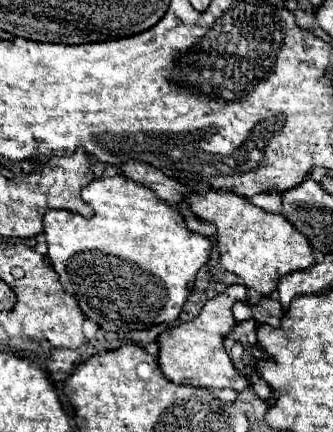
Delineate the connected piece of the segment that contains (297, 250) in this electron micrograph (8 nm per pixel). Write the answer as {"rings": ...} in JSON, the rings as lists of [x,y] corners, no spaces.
{"rings":[[[222,190],[190,194],[186,202],[198,218],[216,224],[220,266],[242,278],[246,288],[258,300],[262,296],[270,296],[276,290],[280,276],[314,266],[314,254],[308,240],[280,214],[264,212],[262,208],[250,204],[250,200]]]}

